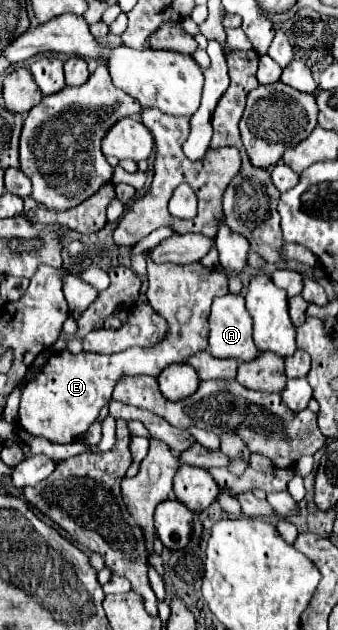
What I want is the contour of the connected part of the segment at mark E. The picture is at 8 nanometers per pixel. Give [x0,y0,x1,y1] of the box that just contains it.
[18,251,228,443]

